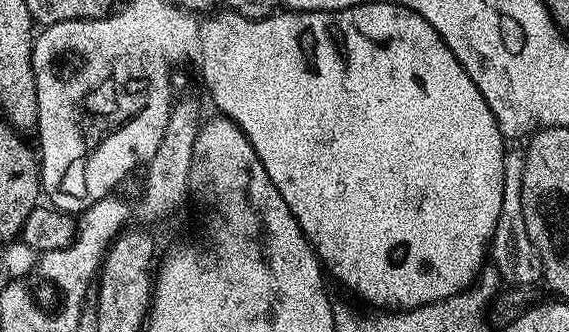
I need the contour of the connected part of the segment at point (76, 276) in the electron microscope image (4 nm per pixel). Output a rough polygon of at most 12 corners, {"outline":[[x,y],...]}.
{"outline":[[112,194],[82,210],[76,236],[53,249],[48,277],[82,314],[87,290],[131,206]]}

